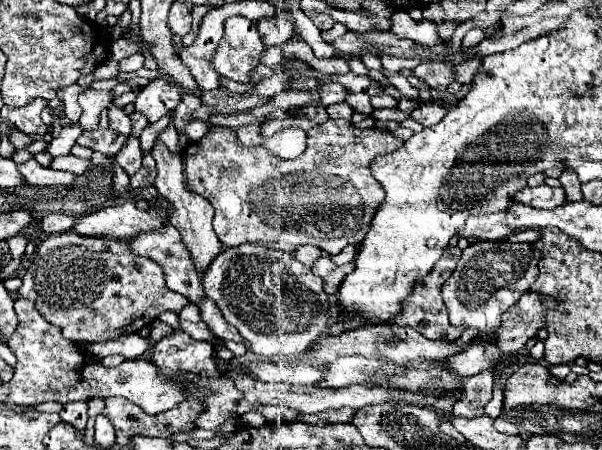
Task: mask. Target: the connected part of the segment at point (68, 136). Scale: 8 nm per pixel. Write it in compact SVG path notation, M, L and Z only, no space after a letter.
M69 124L69 126L61 128L61 132L57 134L57 138L53 138L53 140L47 144L45 152L49 152L53 158L55 158L55 156L67 156L79 136L81 136L79 124Z

